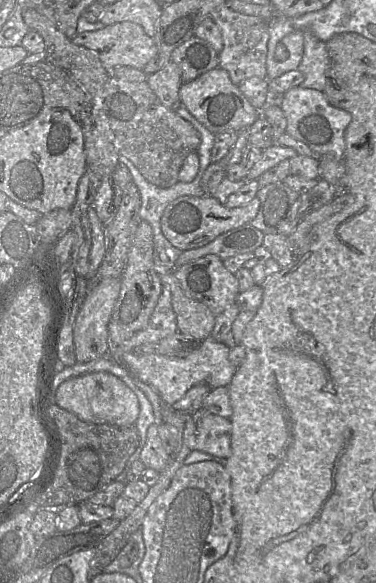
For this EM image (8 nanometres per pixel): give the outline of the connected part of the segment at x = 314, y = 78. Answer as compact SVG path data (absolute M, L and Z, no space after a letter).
M305 30L303 57L297 68L304 74L304 81L300 86L323 91L329 65L326 43L317 39L311 31Z

